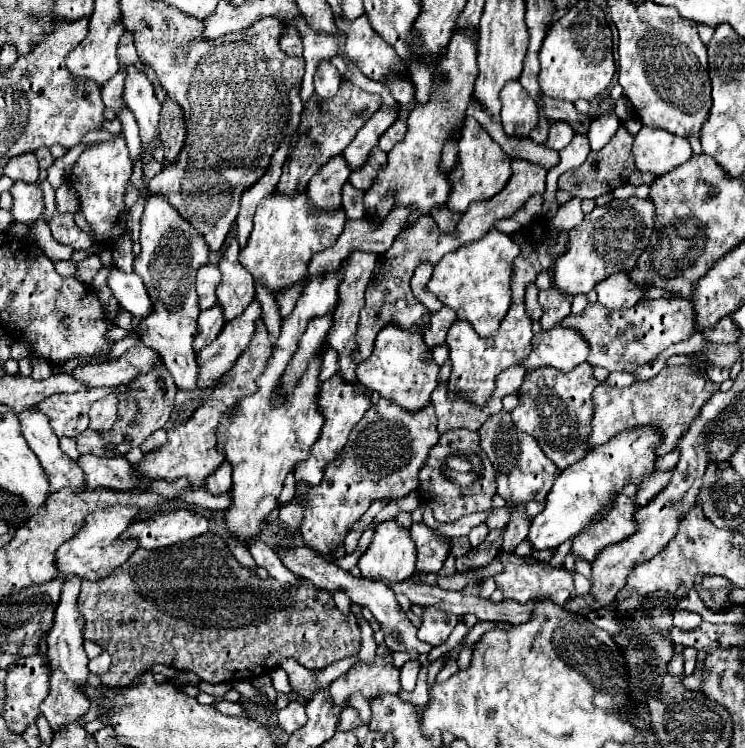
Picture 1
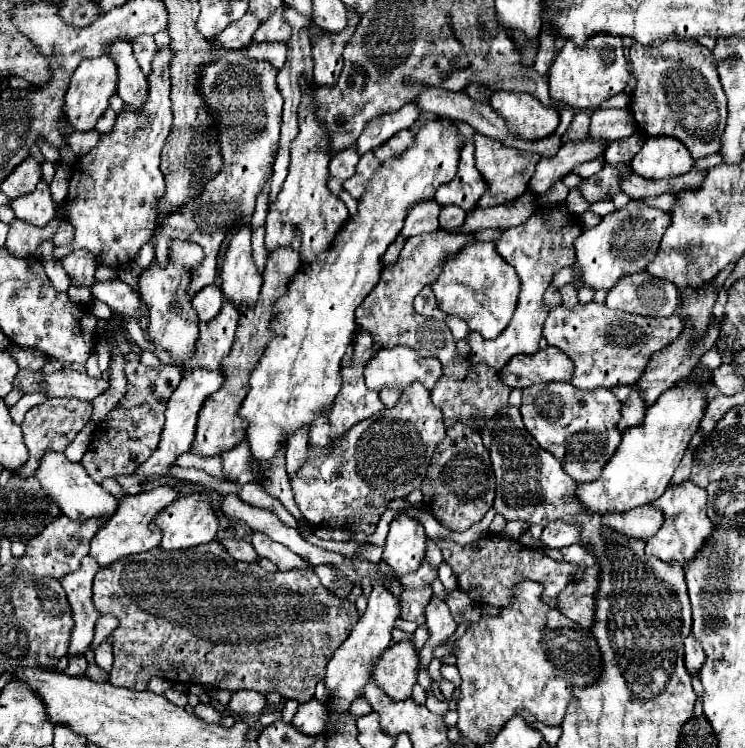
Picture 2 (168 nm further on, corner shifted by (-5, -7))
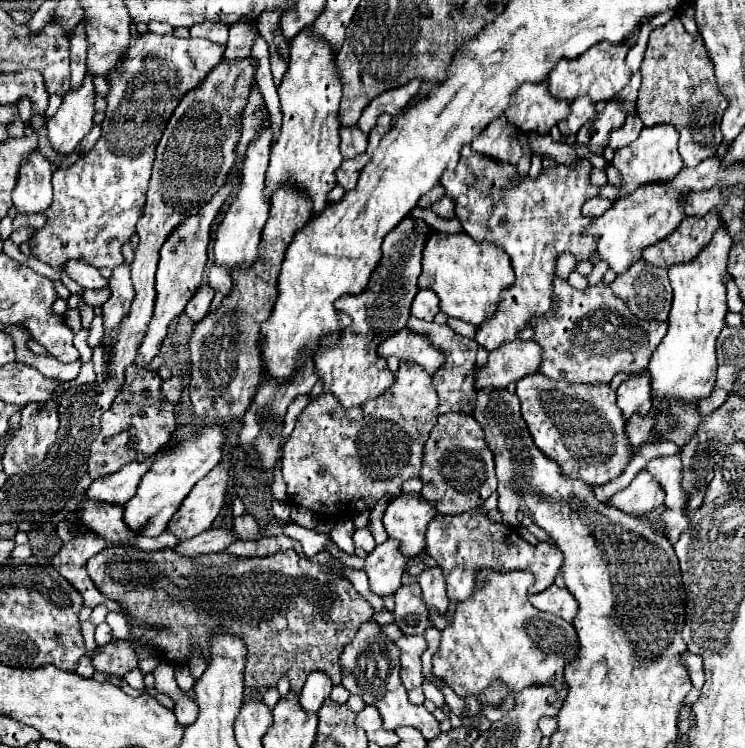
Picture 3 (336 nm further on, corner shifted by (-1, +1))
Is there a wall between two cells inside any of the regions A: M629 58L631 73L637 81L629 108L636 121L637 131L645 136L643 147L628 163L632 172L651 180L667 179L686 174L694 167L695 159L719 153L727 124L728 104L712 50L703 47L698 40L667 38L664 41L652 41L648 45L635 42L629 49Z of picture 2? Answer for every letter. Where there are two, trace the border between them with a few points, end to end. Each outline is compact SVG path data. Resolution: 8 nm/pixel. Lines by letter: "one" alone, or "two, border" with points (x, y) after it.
A: two, border (645, 137), (647, 135), (673, 136), (683, 145), (693, 160)

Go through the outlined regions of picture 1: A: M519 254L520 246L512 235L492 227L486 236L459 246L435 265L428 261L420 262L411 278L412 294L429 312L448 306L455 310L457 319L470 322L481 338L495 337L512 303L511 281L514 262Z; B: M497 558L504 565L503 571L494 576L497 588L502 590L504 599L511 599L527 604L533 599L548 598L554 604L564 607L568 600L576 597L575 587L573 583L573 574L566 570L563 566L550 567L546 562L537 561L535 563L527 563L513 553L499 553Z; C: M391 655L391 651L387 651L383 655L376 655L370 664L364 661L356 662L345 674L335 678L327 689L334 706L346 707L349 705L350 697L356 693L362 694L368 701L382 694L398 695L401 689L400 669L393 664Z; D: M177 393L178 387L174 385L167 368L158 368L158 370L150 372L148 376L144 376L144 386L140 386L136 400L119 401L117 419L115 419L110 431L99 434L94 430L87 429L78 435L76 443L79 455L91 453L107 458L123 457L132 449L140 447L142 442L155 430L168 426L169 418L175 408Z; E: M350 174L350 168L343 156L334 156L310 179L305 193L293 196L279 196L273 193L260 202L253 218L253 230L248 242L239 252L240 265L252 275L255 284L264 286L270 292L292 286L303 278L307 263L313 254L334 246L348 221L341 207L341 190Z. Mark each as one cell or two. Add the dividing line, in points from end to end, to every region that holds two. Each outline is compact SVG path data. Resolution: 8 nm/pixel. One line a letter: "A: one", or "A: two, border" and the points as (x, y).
A: two, border (433, 265), (430, 279), (426, 286), (442, 305)
B: one
C: one
D: one
E: two, border (305, 192), (306, 202), (315, 210), (327, 211), (333, 207), (340, 207)

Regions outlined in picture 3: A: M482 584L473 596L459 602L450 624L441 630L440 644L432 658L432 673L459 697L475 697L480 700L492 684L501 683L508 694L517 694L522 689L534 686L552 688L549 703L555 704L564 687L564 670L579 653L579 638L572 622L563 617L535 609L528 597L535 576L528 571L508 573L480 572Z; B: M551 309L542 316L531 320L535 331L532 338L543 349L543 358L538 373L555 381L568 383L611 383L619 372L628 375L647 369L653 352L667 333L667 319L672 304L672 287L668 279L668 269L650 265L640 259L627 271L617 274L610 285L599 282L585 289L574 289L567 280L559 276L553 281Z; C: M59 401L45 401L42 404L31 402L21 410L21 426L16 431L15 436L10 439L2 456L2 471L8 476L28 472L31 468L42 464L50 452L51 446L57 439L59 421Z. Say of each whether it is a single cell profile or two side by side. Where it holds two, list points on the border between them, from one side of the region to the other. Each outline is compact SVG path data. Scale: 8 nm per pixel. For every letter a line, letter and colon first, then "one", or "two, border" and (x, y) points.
A: one
B: two, border (610, 285), (611, 291), (639, 318), (656, 318), (665, 322)
C: one

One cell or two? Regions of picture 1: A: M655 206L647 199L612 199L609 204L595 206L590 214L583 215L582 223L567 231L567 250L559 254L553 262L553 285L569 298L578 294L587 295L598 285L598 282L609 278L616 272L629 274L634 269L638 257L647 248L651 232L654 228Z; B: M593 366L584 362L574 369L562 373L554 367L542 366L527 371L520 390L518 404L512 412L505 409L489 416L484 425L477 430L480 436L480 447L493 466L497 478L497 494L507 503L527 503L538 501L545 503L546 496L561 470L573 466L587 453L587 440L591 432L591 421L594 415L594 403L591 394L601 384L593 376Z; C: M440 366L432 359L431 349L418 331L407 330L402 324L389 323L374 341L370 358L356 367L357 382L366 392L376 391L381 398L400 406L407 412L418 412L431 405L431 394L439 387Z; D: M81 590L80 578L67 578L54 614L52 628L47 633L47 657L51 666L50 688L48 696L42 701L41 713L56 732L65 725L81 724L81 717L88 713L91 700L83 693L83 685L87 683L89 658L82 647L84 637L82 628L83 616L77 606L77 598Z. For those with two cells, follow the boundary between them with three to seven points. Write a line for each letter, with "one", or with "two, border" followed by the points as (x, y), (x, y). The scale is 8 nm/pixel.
A: one
B: two, border (510, 413), (513, 425), (529, 433), (537, 441), (541, 451), (560, 470)
C: one
D: one

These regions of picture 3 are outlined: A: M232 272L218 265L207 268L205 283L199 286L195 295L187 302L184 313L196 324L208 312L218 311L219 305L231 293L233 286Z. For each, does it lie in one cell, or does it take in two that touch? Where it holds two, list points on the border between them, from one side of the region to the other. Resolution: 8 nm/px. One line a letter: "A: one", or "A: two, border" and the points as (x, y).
A: two, border (204, 283), (213, 291), (209, 304), (210, 311)

